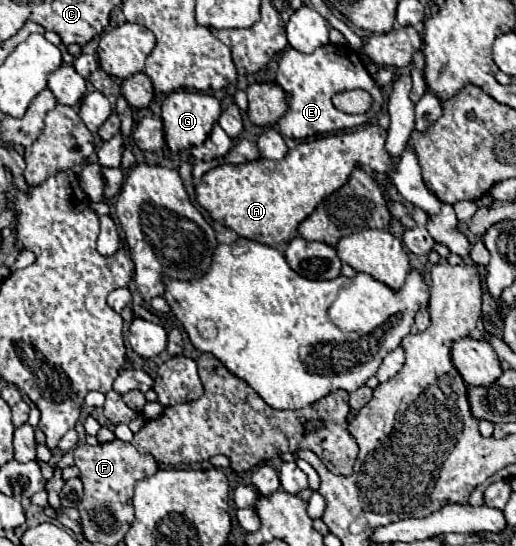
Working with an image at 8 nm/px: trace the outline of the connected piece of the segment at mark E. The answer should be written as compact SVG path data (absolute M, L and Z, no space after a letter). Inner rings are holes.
M324 45L318 47L314 53L306 55L292 47L288 47L278 63L276 69L276 81L282 85L282 89L290 97L290 107L286 115L280 119L280 133L288 139L306 139L312 135L324 135L324 133L336 133L342 129L366 125L372 121L372 117L378 115L384 99L380 87L374 83L372 75L366 71L362 59L358 53L350 47L340 45ZM346 89L364 89L372 95L372 107L362 115L348 115L344 111L338 111L332 105L332 95L346 91Z

